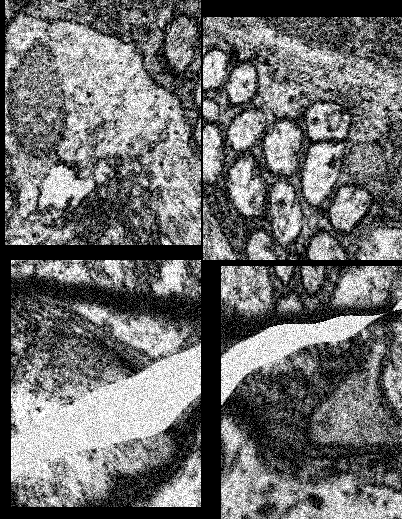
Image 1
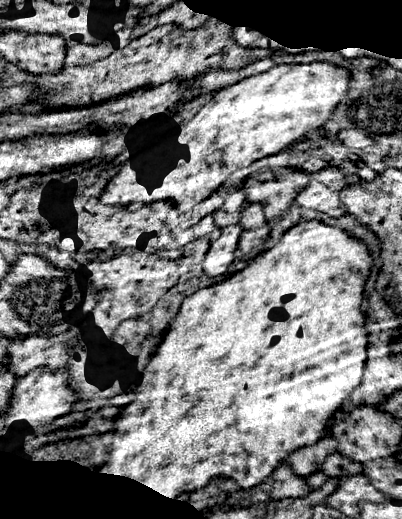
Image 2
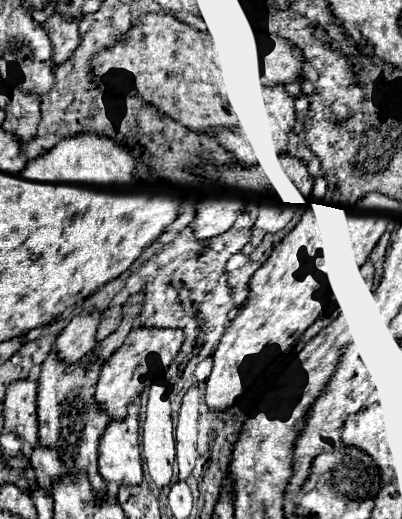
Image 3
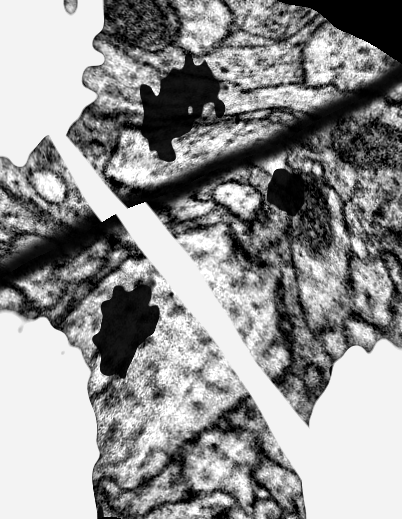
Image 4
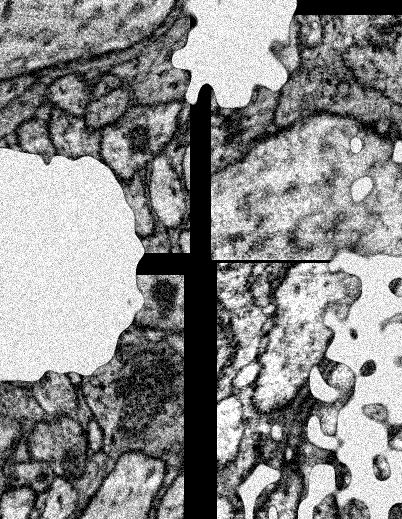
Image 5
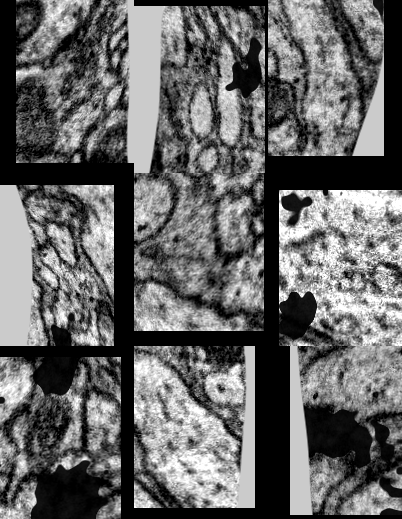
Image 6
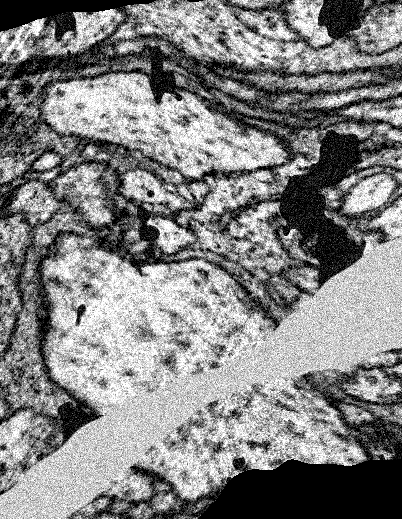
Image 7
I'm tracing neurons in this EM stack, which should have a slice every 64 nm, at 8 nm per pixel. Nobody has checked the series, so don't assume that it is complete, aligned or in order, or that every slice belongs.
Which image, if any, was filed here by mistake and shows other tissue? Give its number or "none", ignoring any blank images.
1

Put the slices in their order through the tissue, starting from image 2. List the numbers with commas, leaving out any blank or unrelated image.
2, 7, 5, 3, 6, 4

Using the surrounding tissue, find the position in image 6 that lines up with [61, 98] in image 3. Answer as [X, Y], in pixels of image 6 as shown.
[192, 224]

